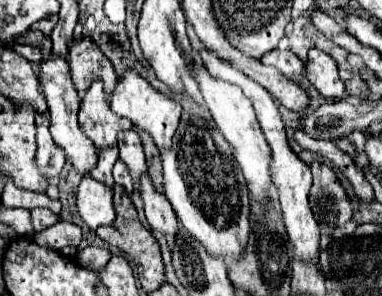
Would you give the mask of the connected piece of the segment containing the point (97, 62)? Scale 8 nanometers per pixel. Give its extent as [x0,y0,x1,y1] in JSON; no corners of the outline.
[68,38,116,96]

